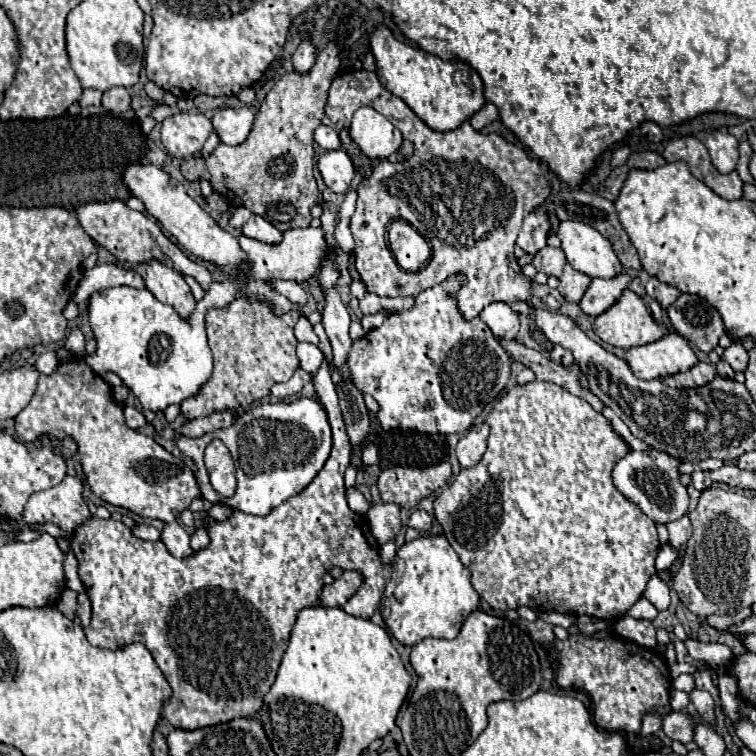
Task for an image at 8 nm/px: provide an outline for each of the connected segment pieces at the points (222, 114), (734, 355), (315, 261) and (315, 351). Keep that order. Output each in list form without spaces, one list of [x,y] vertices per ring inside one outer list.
[[[248,106],[218,108],[218,110],[214,110],[214,116],[212,116],[216,134],[228,146],[242,144],[252,130],[252,122],[254,122],[254,112]]]
[[[732,344],[730,348],[726,348],[722,358],[734,368],[734,372],[744,372],[748,366],[748,352],[740,344]]]
[[[310,226],[308,228],[296,228],[296,230],[292,228],[292,230],[282,232],[282,240],[278,244],[266,244],[266,242],[248,238],[244,234],[238,236],[238,244],[248,256],[246,272],[254,280],[280,278],[280,280],[294,280],[294,282],[300,284],[316,272],[324,252],[326,252],[324,238],[322,238],[322,228],[310,228]]]
[[[300,342],[298,348],[296,348],[296,352],[298,352],[298,360],[300,360],[300,368],[302,370],[306,370],[310,374],[318,372],[318,368],[322,366],[322,360],[324,360],[324,354],[320,352],[318,346],[314,346],[314,344],[302,344]]]

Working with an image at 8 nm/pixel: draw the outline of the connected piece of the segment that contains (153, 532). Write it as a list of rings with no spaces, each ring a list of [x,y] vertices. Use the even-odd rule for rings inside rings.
[[[140,522],[140,524],[134,524],[130,530],[132,530],[132,534],[134,534],[136,538],[142,538],[142,540],[152,540],[152,542],[154,542],[154,540],[160,538],[160,532],[158,532],[156,528],[152,528],[152,526],[148,526],[148,524],[142,524],[142,522]]]

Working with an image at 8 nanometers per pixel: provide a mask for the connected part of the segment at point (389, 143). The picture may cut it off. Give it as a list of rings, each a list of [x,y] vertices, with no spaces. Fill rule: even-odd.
[[[370,106],[354,112],[350,136],[368,158],[388,158],[402,144],[400,130]]]

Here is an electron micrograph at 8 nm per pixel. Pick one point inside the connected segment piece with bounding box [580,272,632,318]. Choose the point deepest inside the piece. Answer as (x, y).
(602, 294)

